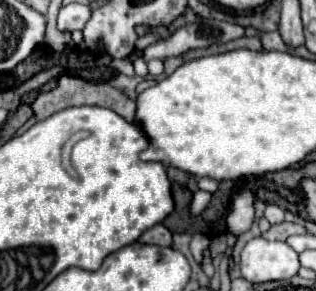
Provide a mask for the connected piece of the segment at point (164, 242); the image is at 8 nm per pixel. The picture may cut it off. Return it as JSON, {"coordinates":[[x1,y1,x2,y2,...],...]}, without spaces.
{"coordinates":[[157,224,157,226,149,228,147,232,143,232,139,242,157,244,157,246,171,246,171,232,163,224]]}

